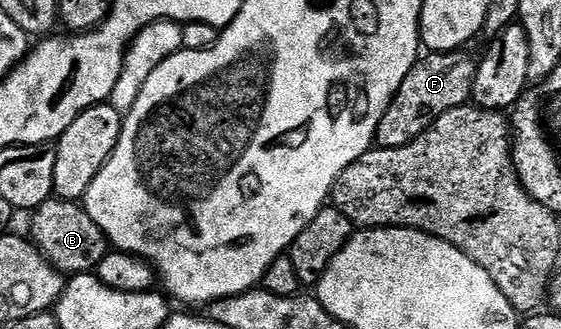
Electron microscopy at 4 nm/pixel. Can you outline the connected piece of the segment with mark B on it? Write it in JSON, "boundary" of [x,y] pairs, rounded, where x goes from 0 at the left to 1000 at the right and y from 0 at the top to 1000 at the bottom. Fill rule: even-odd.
{"boundary":[[[91,602],[59,635],[52,726],[75,763],[75,775],[112,833],[166,830],[187,784],[193,733],[187,711],[164,675],[144,617]]]}

